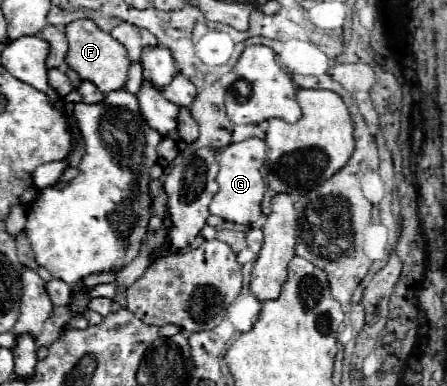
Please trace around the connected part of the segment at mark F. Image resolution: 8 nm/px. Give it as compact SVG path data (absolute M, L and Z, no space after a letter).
M80 19L80 21L72 21L70 25L66 25L66 37L70 43L70 49L66 55L68 67L72 67L82 79L92 81L102 93L124 89L130 59L126 57L126 49L116 39L112 39L110 33L100 31L88 19Z

